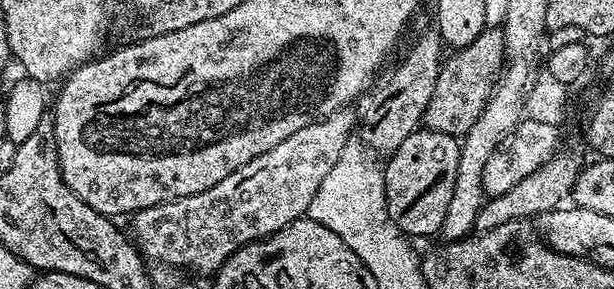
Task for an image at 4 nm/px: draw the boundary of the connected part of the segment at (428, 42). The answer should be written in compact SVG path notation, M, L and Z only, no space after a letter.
M431 28L417 35L415 43L404 52L403 59L362 95L363 114L361 110L357 138L368 150L379 156L390 156L394 150L401 148L405 136L420 129L429 96L433 96L433 84L437 84L439 67L445 58L443 50L445 43L438 29Z

